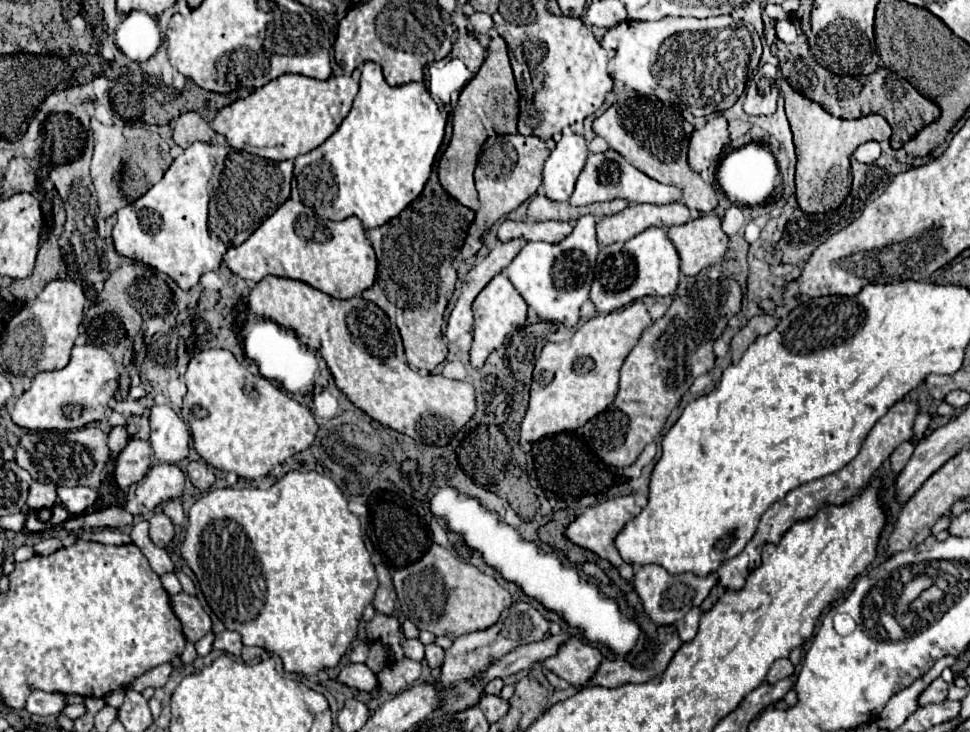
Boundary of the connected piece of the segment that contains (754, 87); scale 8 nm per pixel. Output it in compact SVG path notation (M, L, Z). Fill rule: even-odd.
M763 64L757 68L745 86L745 112L755 116L773 114L777 108L779 88L777 88L777 68L773 64Z

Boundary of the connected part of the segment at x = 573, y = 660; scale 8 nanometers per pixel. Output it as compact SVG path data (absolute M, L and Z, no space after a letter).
M571 638L559 648L557 656L545 660L545 666L559 678L567 680L571 686L581 688L587 686L587 682L593 678L601 660L603 654L595 646L585 644L579 638Z

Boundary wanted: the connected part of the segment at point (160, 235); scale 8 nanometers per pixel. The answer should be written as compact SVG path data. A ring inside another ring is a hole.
M193 142L181 156L177 156L173 160L173 164L165 172L165 176L155 186L151 186L135 202L117 210L117 224L113 226L115 250L121 256L143 262L147 266L153 266L159 272L165 272L183 290L189 290L193 284L197 284L201 274L205 274L209 270L217 270L227 248L225 248L225 244L221 244L221 240L209 236L209 228L207 228L207 212L209 212L209 198L211 198L211 192L209 192L211 182L209 180L213 174L213 166L217 164L217 156L229 156L229 152L231 152L231 146Z

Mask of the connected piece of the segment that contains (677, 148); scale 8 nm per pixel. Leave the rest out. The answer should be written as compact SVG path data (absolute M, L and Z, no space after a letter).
M635 96L623 102L615 102L599 118L595 118L593 132L605 138L609 148L619 152L629 164L645 172L649 178L661 184L671 184L681 188L683 202L687 208L695 208L703 214L709 214L717 206L717 196L713 186L705 182L697 172L693 172L687 164L691 124L687 124L687 120L673 104L665 104L657 98L649 100L647 96Z

